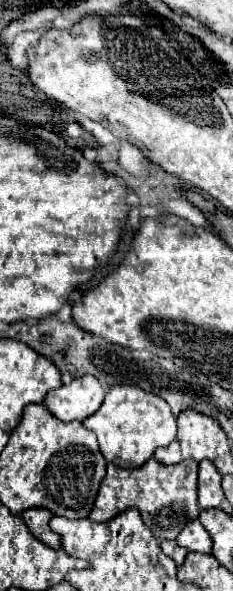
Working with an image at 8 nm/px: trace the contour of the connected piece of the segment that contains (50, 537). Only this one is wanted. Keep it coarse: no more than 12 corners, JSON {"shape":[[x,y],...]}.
{"shape":[[28,508],[20,516],[36,538],[60,548],[60,538],[48,526],[50,510]]}

